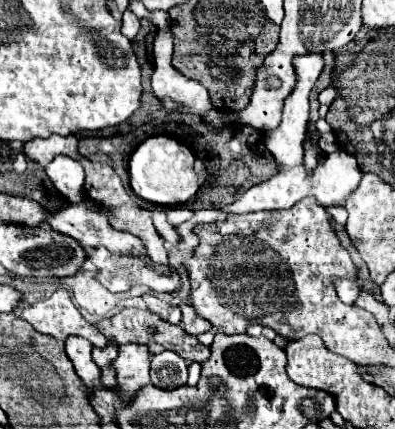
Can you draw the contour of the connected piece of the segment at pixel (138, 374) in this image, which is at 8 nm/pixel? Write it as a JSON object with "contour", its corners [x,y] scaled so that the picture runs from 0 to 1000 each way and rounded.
{"contour":[[[301,804],[291,865],[301,883],[301,916],[327,921],[342,916],[357,897],[382,893],[382,823],[367,804]]]}

